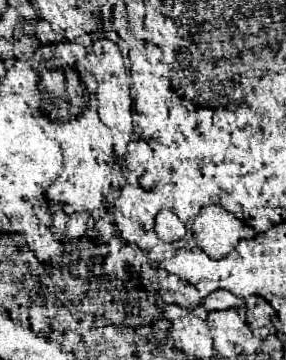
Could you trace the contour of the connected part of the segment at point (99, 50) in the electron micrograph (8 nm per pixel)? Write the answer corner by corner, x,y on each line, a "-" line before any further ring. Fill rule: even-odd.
97,38
89,48
87,48
87,70
95,78
97,84
97,112
101,122
111,130
113,142
115,142
115,154
123,156
127,142
129,142
129,132
131,132
131,100
129,100
129,76
127,76
127,66
125,60
117,48
115,42
107,38

